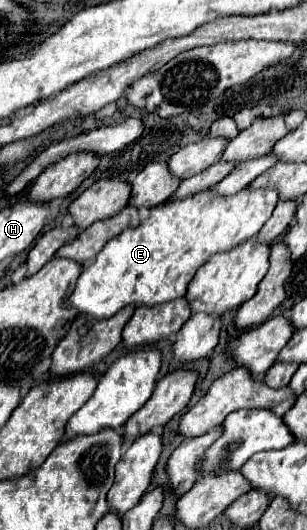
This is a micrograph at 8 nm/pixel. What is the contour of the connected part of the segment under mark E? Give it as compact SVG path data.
M244 187L234 195L218 195L212 193L212 189L206 189L158 205L150 209L146 221L108 241L96 261L84 267L70 295L70 303L80 313L108 319L126 305L154 307L182 297L198 267L210 255L228 251L254 237L272 215L276 203L276 189Z

